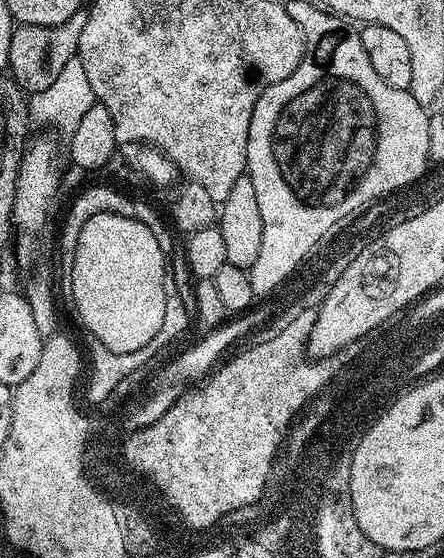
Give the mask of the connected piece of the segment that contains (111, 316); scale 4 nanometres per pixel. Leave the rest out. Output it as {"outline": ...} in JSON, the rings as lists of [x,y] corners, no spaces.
{"outline":[[[107,211],[90,217],[90,221],[82,225],[70,274],[72,299],[76,302],[76,311],[80,314],[84,331],[92,327],[92,332],[100,335],[103,341],[122,348],[134,345],[138,339],[147,341],[155,327],[160,327],[158,317],[163,312],[164,278],[170,271],[167,262],[160,263],[160,258],[164,255],[160,247],[163,247],[161,240],[156,238],[155,233],[140,220],[132,219],[129,215],[115,215]]]}

